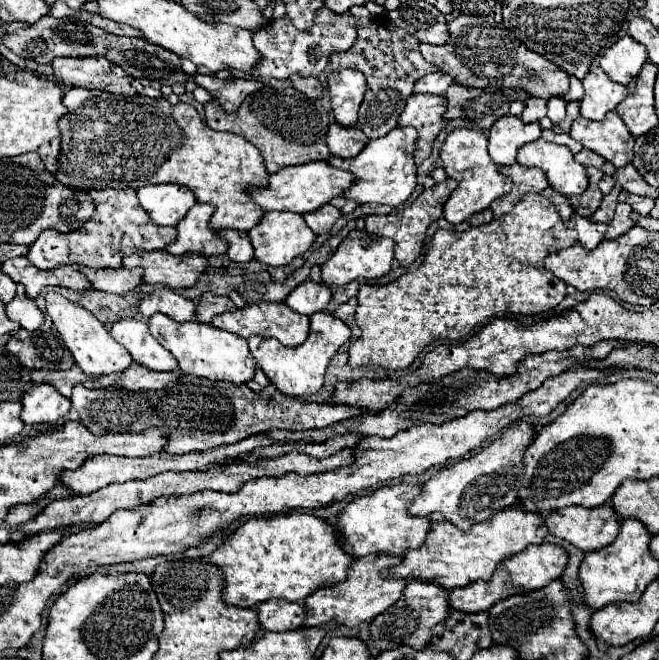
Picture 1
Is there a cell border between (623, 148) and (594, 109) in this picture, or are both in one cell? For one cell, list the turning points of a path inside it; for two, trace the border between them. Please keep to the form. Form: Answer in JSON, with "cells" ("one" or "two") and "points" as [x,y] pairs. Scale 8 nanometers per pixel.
{"cells":"two","points":[[580,115],[583,116],[583,118],[586,118],[587,120],[594,120],[600,122],[601,120],[605,119],[605,116],[609,112],[616,111]]}

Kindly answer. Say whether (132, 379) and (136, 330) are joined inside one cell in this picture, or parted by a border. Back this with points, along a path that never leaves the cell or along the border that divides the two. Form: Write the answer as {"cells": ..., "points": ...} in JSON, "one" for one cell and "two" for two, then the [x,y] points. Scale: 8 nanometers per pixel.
{"cells":"two","points":[[133,363],[141,364],[141,366],[146,366],[147,368],[149,368],[149,370],[154,370],[155,372],[179,371]]}

